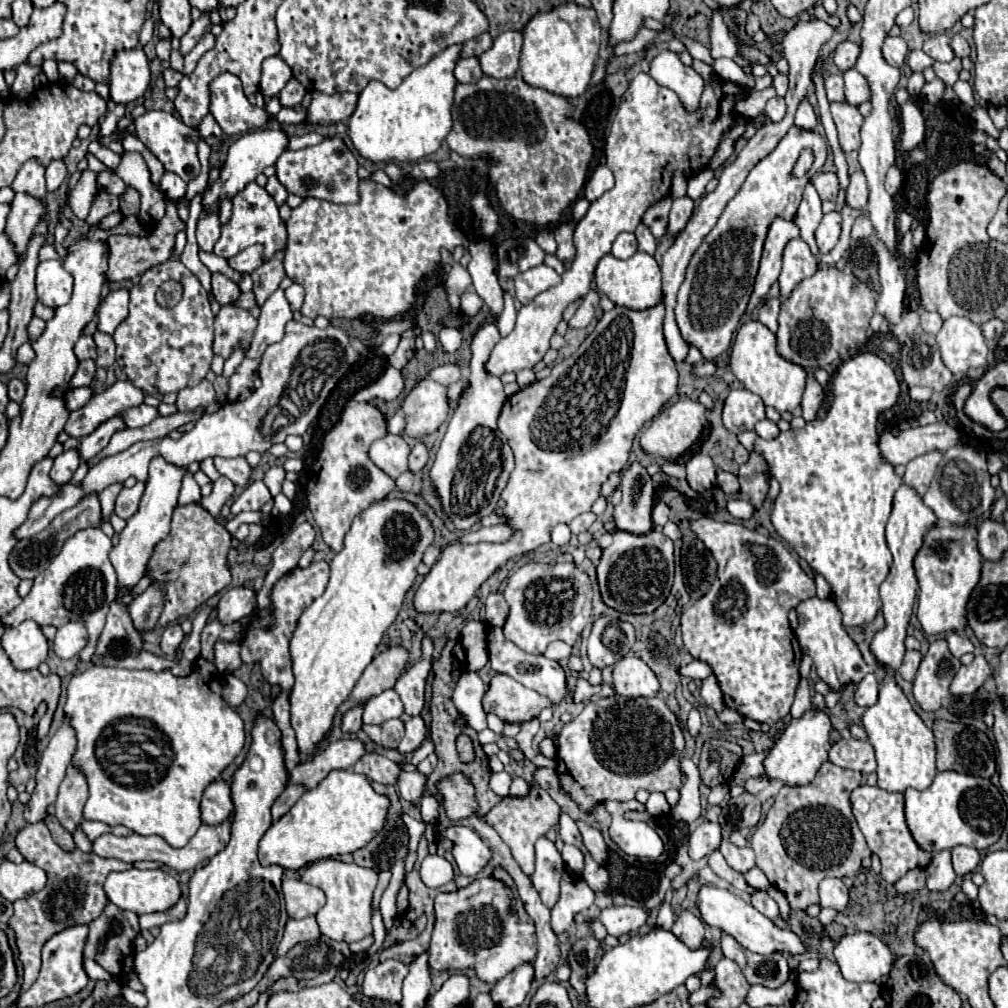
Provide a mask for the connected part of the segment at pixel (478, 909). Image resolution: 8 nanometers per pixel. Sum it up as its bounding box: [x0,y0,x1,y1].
[430,877,536,983]

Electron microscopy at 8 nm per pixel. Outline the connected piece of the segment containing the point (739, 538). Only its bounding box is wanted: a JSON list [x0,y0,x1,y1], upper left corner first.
[680,517,816,725]

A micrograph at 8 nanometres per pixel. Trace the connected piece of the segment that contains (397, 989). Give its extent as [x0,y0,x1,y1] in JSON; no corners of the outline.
[364,961,408,1003]

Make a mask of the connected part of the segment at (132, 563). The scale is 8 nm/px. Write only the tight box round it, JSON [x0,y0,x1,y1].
[110,455,186,587]

